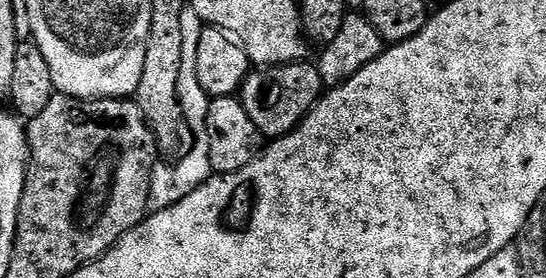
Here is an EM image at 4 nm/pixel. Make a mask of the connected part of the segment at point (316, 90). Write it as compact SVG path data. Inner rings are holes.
M302 60L292 65L259 67L245 79L237 96L249 114L249 119L253 119L264 138L274 139L292 133L323 96L325 86L319 74L319 66L315 63L307 64L306 60Z

